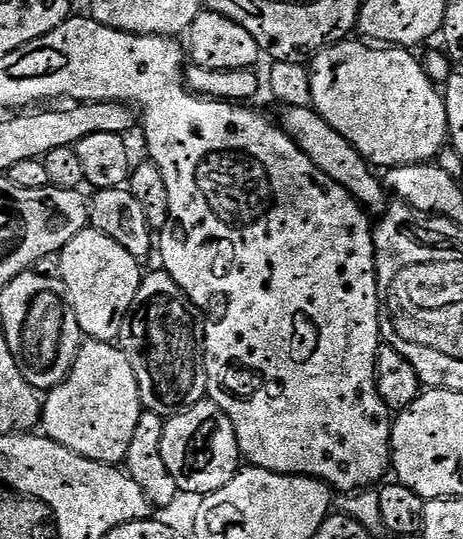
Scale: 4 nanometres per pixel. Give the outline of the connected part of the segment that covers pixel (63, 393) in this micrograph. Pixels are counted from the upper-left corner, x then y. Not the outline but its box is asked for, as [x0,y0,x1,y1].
[42,339,141,466]

